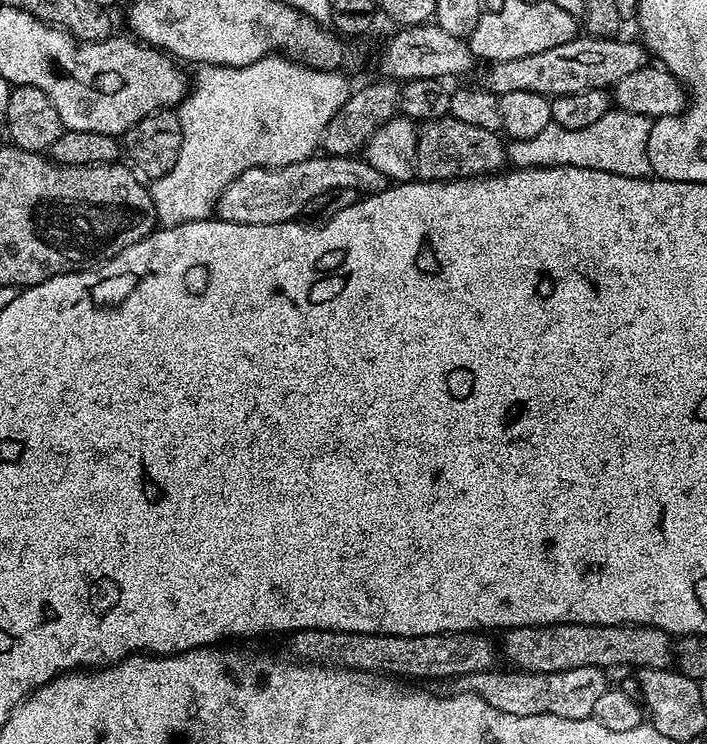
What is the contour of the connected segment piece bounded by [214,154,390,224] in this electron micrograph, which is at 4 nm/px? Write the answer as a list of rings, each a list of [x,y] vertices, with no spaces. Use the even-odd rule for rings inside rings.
[[[317,154],[308,160],[294,162],[290,166],[251,168],[238,174],[238,178],[234,178],[234,182],[230,182],[230,186],[226,186],[226,190],[222,190],[222,194],[216,200],[214,212],[219,219],[235,224],[286,224],[295,221],[303,213],[306,202],[310,202],[310,198],[318,198],[318,194],[326,194],[330,190],[353,188],[357,194],[373,196],[386,190],[389,186],[388,176],[382,174],[382,170],[374,170],[374,166],[370,166],[367,160],[359,155],[329,156]]]

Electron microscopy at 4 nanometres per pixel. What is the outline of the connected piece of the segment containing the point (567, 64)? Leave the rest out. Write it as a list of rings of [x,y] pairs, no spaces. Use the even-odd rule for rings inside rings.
[[[580,34],[575,40],[550,46],[550,50],[526,54],[526,58],[494,60],[483,65],[478,84],[499,97],[514,94],[514,90],[526,90],[549,98],[599,88],[612,90],[622,78],[634,74],[634,70],[642,70],[650,60],[648,49],[639,39],[620,39]]]

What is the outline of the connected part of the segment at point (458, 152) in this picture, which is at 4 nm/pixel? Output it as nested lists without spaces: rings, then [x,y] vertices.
[[[449,115],[437,120],[425,120],[419,125],[416,134],[416,176],[421,180],[465,180],[471,176],[494,176],[507,164],[508,149],[497,133],[458,122],[458,118]]]

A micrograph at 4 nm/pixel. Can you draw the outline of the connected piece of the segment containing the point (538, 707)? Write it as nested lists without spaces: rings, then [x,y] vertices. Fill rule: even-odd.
[[[582,666],[578,670],[562,670],[550,674],[522,672],[519,670],[489,670],[487,672],[471,672],[465,676],[457,676],[451,681],[453,693],[469,692],[481,696],[494,710],[519,716],[537,716],[550,714],[558,718],[586,720],[591,717],[598,697],[610,687],[605,669],[594,666]]]

